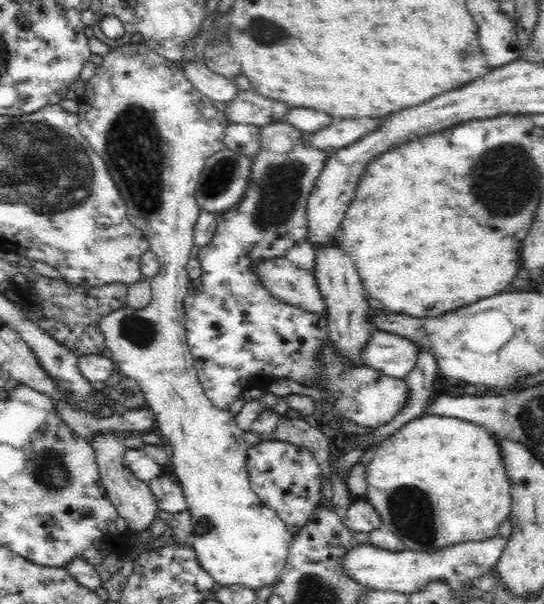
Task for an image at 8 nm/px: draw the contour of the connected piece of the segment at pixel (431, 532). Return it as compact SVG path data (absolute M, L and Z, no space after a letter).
M426 415L402 425L390 436L366 466L368 492L365 497L382 517L383 529L397 535L408 550L414 551L433 551L460 541L484 541L499 535L498 528L510 516L512 485L506 477L494 435L457 417Z

